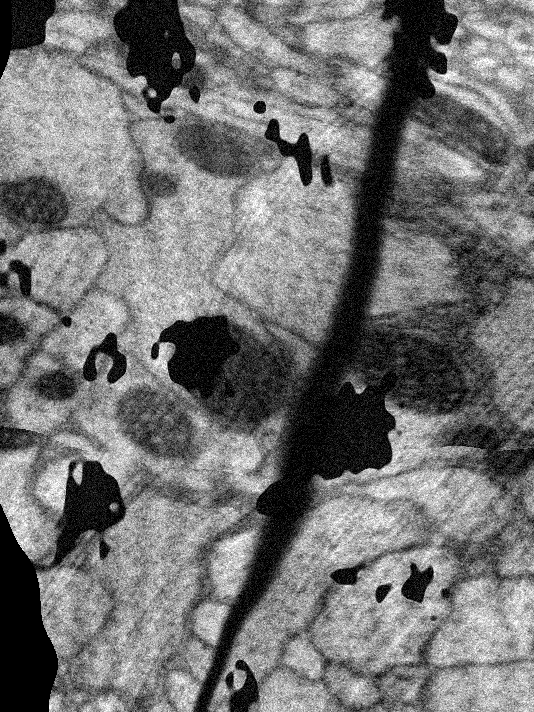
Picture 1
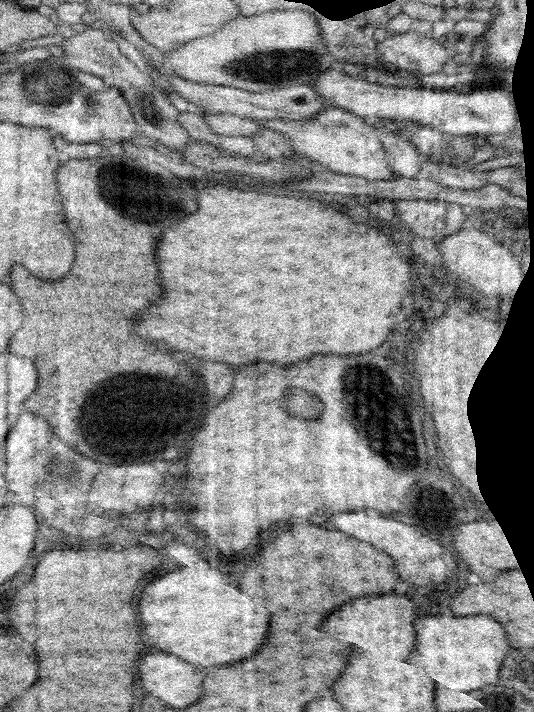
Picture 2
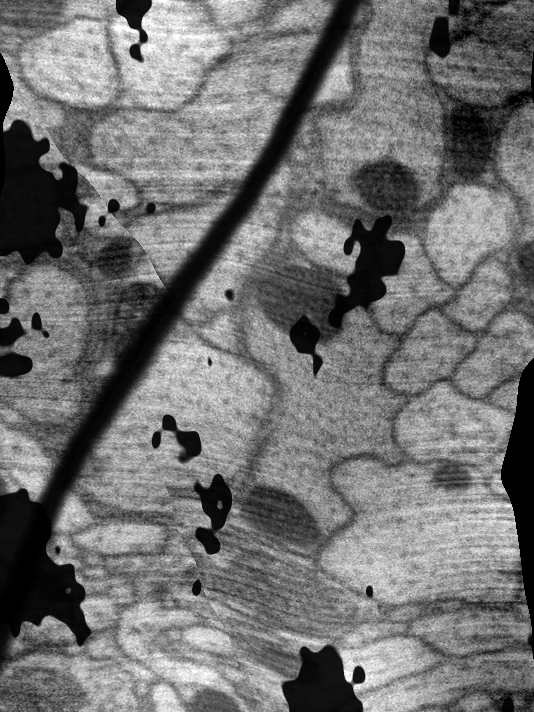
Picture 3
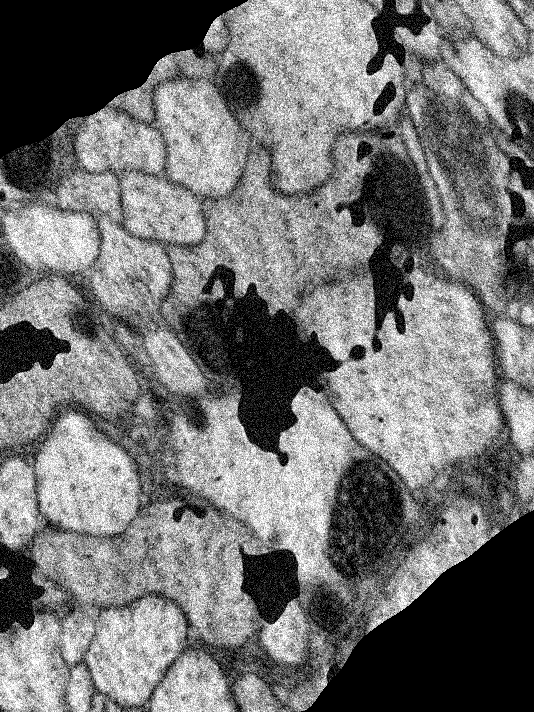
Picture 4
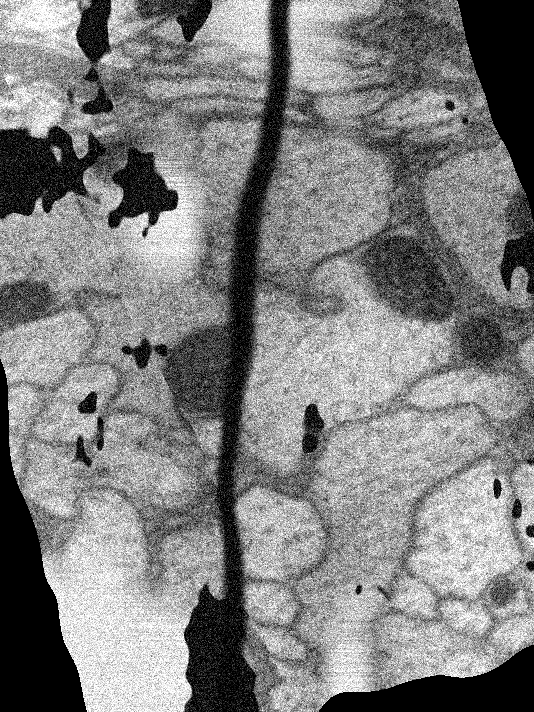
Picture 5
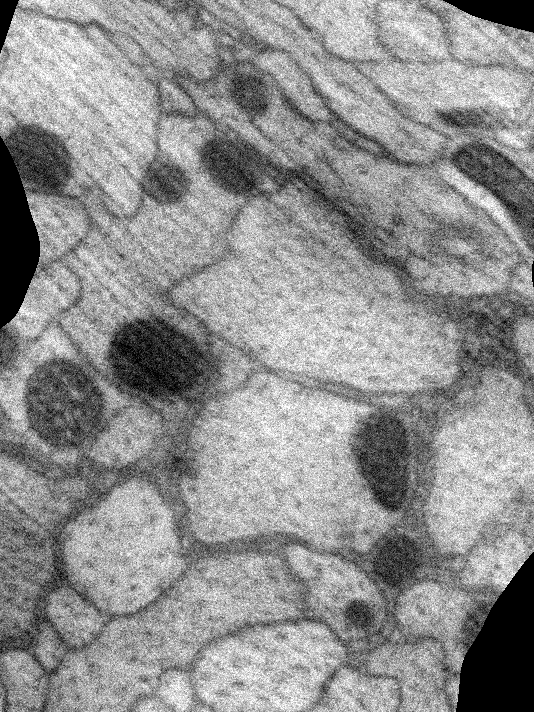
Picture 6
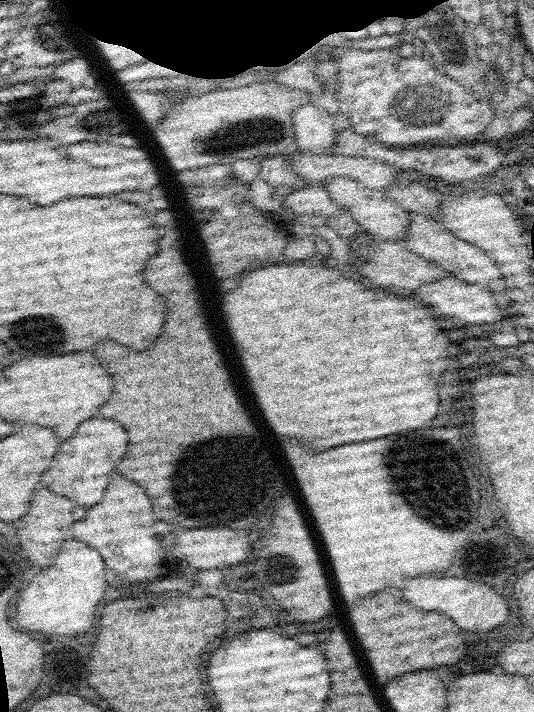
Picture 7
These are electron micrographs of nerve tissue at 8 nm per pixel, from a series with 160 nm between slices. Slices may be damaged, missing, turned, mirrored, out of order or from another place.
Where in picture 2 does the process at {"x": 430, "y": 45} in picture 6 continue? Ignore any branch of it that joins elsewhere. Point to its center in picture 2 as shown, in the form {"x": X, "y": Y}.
{"x": 198, "y": 10}

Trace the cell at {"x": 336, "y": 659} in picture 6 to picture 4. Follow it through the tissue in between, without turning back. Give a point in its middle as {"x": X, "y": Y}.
{"x": 131, "y": 655}

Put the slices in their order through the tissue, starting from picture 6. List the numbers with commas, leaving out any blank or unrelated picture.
6, 1, 2, 5, 7, 4, 3

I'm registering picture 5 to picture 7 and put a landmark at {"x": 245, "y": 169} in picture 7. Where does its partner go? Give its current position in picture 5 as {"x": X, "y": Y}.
{"x": 159, "y": 31}

